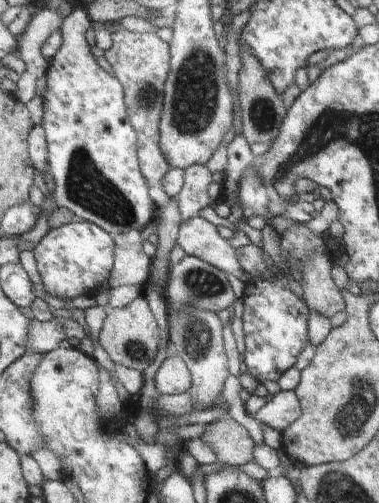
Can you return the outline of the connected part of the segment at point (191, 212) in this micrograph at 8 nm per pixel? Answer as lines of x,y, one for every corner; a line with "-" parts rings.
204,165
186,170
186,186
178,197
184,222
201,216
201,210
213,207
209,198
209,186
213,184
213,172

